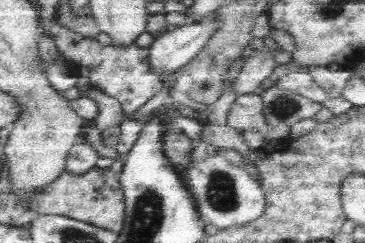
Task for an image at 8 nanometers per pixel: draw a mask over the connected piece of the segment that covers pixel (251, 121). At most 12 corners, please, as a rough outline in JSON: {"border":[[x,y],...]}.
{"border":[[239,95],[229,112],[241,133],[266,124],[262,97]]}

